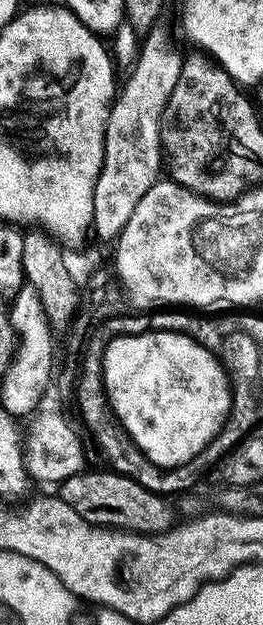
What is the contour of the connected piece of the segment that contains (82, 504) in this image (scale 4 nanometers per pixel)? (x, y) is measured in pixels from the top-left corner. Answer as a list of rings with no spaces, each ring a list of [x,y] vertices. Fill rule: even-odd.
[[[113,470],[77,474],[63,483],[63,497],[72,500],[74,510],[79,511],[90,523],[131,530],[134,533],[155,534],[169,529],[173,523],[172,512],[161,495],[144,489],[130,477]],[[74,497],[74,498],[73,498]]]

